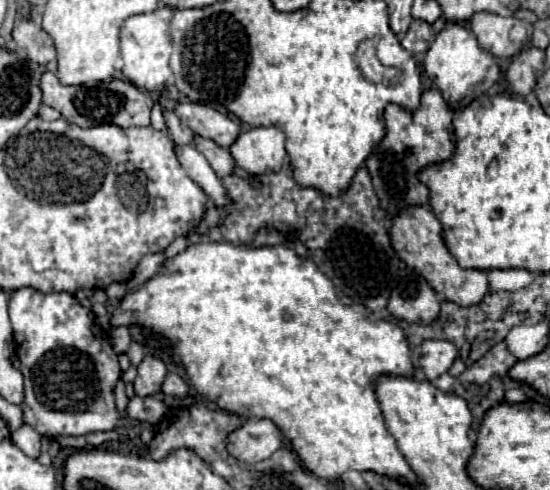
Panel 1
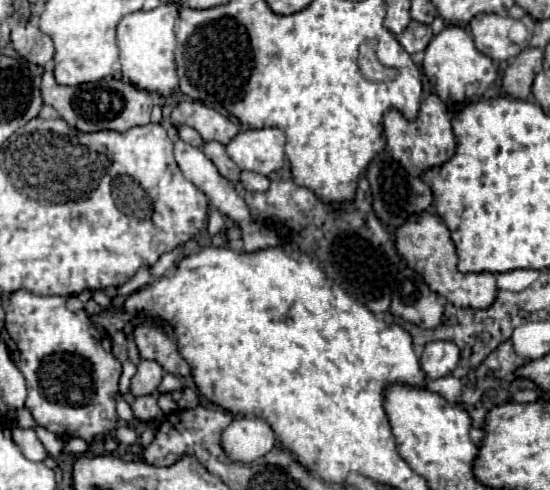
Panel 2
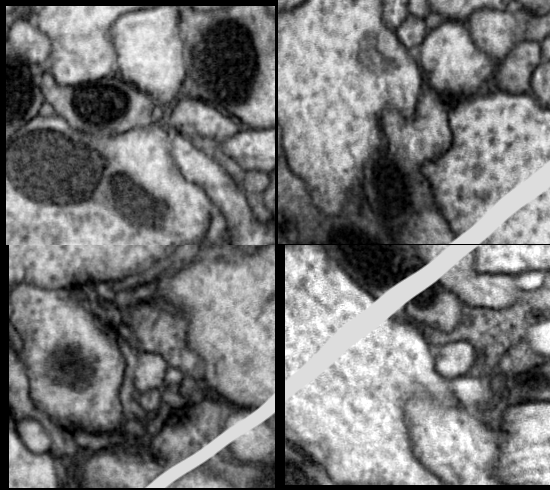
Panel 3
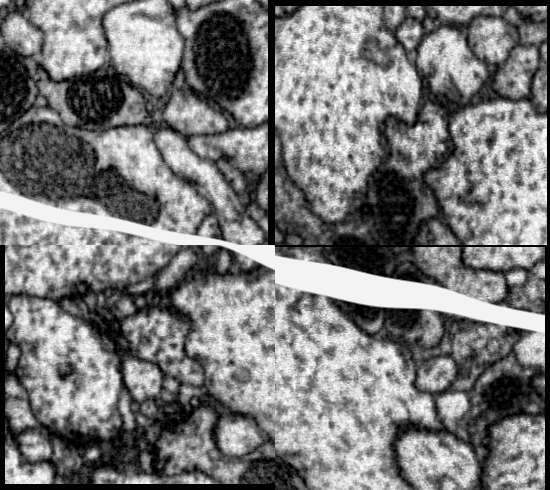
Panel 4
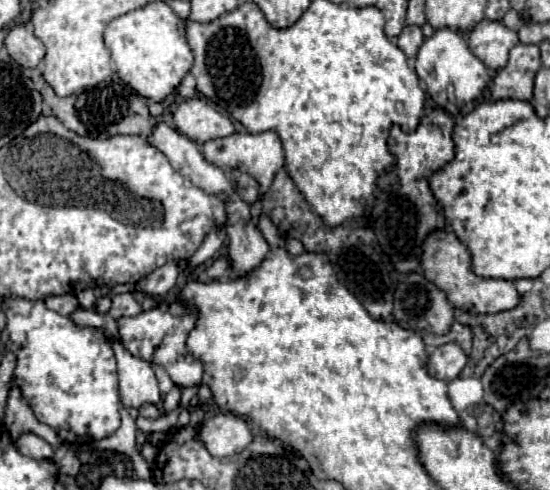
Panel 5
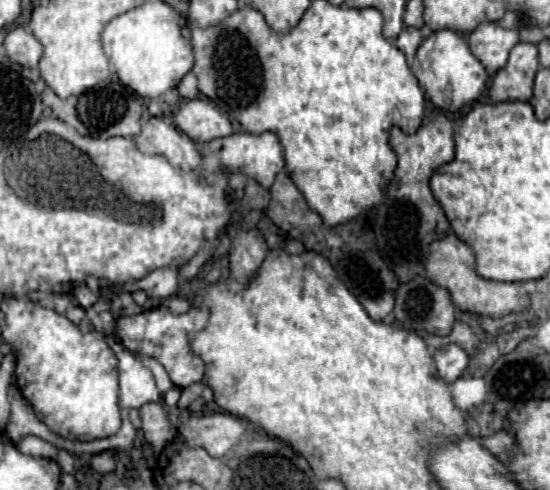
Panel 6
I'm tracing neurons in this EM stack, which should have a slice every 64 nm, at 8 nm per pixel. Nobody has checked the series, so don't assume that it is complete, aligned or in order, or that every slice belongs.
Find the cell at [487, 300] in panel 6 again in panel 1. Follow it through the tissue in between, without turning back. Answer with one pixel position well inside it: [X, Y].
[417, 236]

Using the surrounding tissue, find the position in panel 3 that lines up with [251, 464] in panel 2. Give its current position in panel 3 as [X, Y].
[263, 466]

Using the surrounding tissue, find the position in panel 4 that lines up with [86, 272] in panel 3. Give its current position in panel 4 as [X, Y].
[85, 281]

